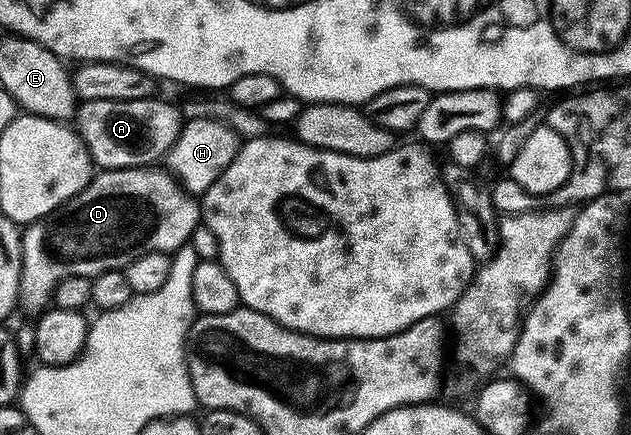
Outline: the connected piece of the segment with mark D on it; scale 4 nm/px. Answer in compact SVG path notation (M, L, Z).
M143 167L141 169L107 169L91 176L90 182L70 201L66 202L62 208L57 209L48 217L43 217L41 221L33 222L25 226L22 233L22 287L21 292L30 297L42 297L53 294L54 288L66 277L88 277L93 279L98 273L112 271L113 269L125 270L132 259L136 259L145 253L160 251L161 253L173 254L175 249L181 249L189 242L194 233L194 228L200 223L200 205L191 194L187 193L178 183L158 167Z

